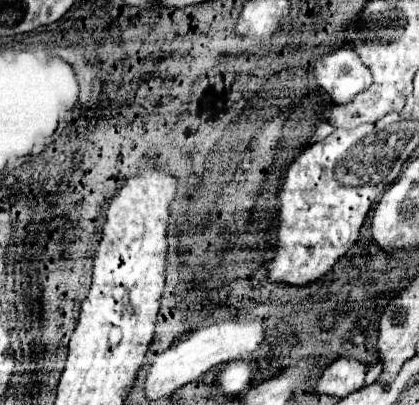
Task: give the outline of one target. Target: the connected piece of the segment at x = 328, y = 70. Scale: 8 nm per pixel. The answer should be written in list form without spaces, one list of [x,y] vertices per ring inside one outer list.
[[[341,48],[315,62],[317,82],[335,104],[351,102],[371,84],[371,72],[353,48]]]

